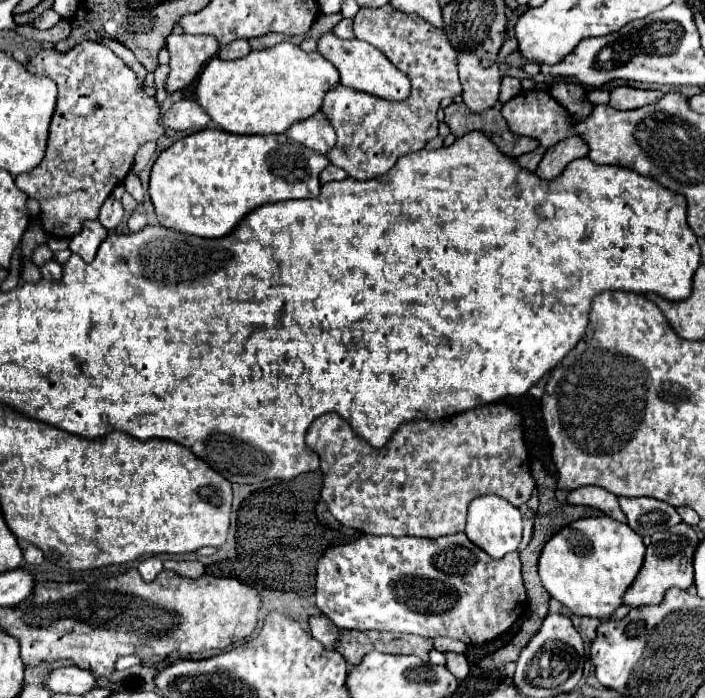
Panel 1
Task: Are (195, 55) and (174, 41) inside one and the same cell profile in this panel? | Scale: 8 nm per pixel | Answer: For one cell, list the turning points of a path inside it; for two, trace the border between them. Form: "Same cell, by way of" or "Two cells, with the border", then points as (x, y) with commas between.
Same cell, by way of (185, 48)

